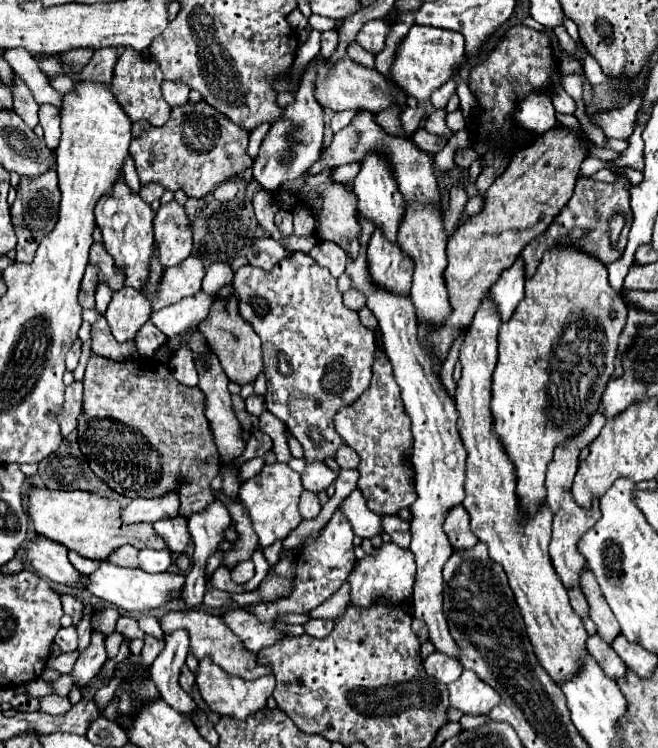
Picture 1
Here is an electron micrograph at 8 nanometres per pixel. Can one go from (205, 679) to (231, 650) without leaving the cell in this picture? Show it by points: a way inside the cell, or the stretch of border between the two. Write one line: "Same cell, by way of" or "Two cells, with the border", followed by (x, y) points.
Two cells, with the border (200, 661), (207, 658), (212, 659), (230, 676), (240, 677), (244, 680), (254, 681), (271, 673)

